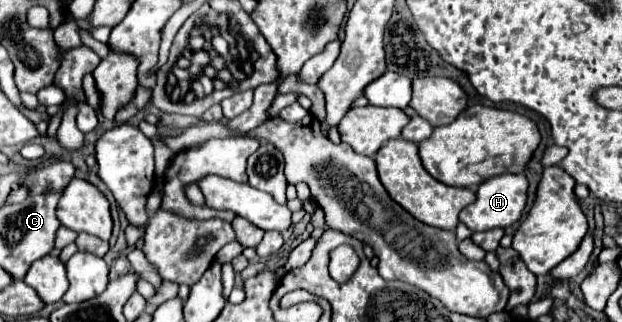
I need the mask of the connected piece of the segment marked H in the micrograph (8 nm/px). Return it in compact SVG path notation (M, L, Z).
M524 174L494 176L480 184L476 196L478 196L476 202L472 206L466 206L460 212L460 222L464 222L472 232L482 232L482 230L492 230L492 228L508 228L522 218L522 212L528 202L528 180L524 178Z

